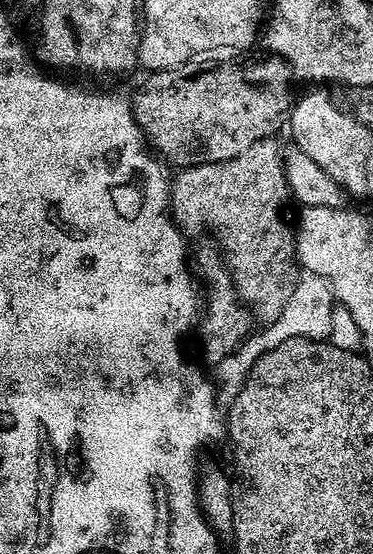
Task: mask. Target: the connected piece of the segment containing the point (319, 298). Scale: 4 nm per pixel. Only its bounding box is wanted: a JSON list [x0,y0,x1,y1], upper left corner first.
[214,272,335,406]

